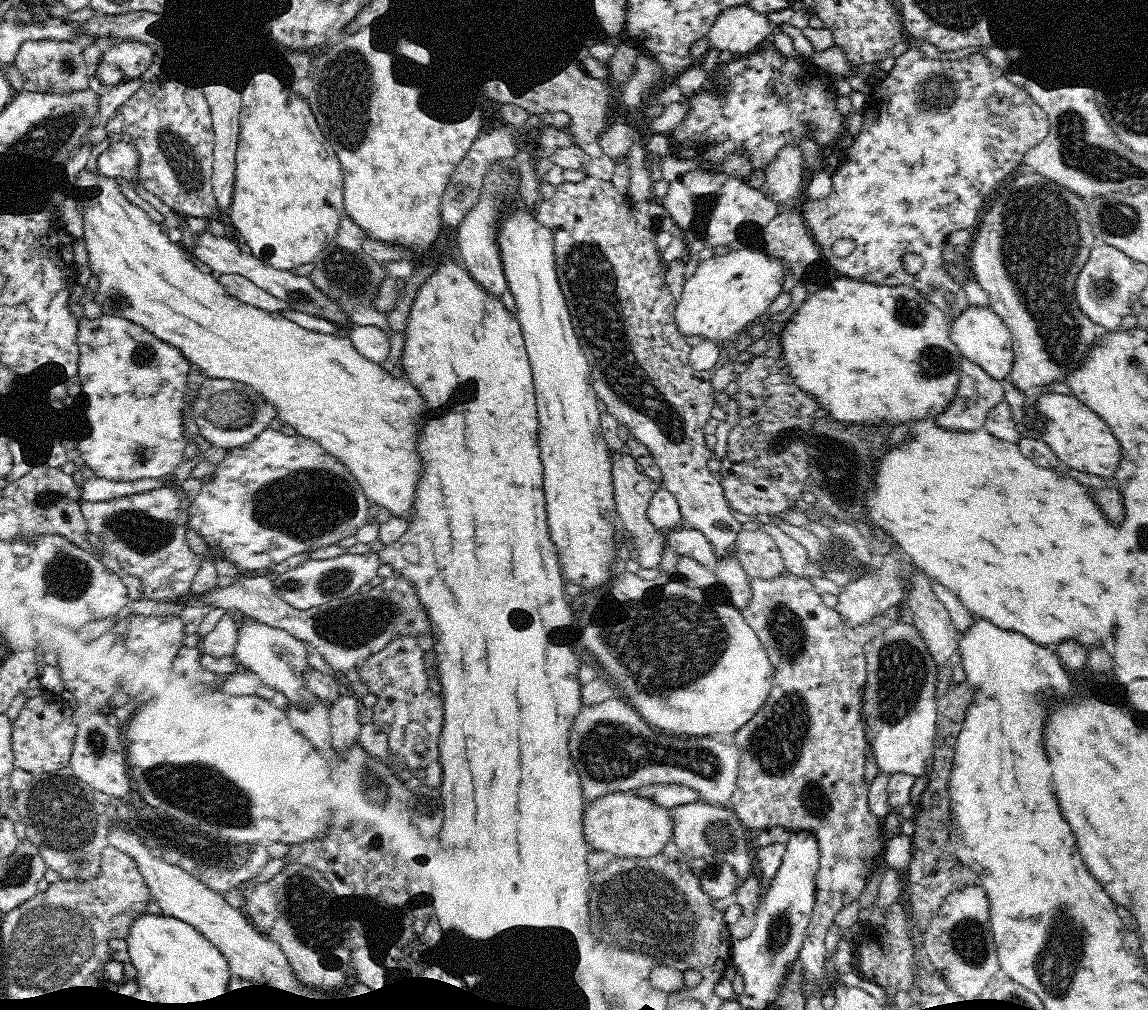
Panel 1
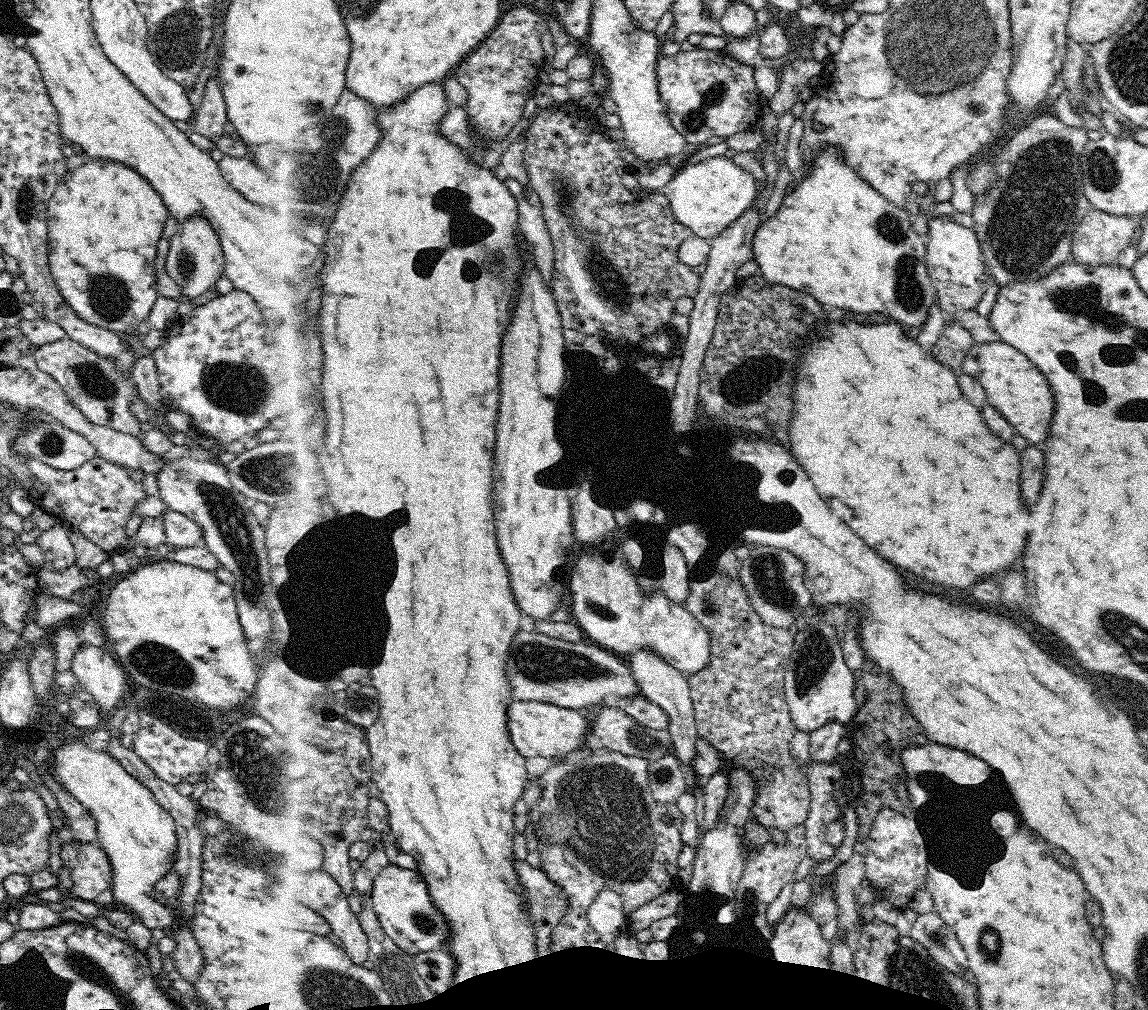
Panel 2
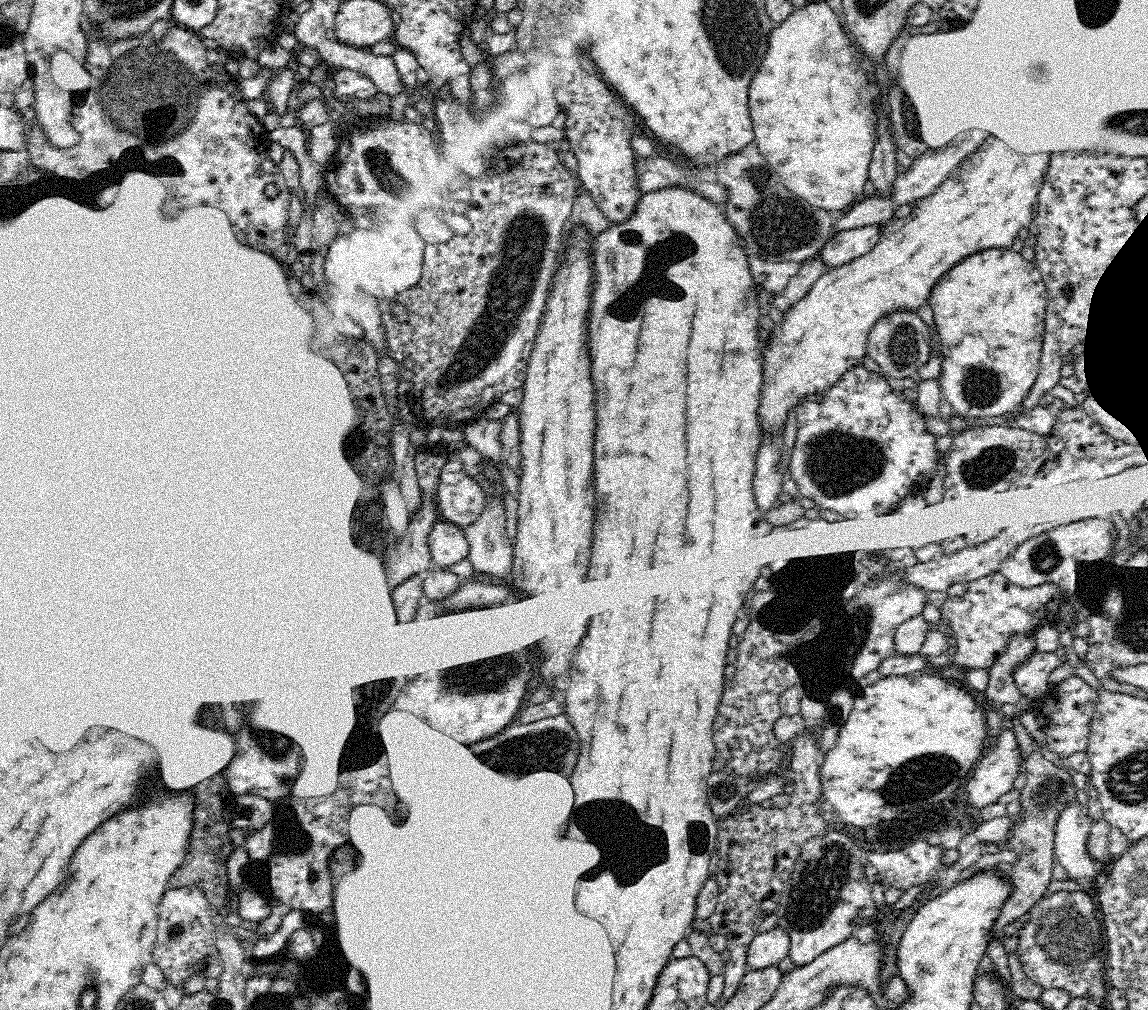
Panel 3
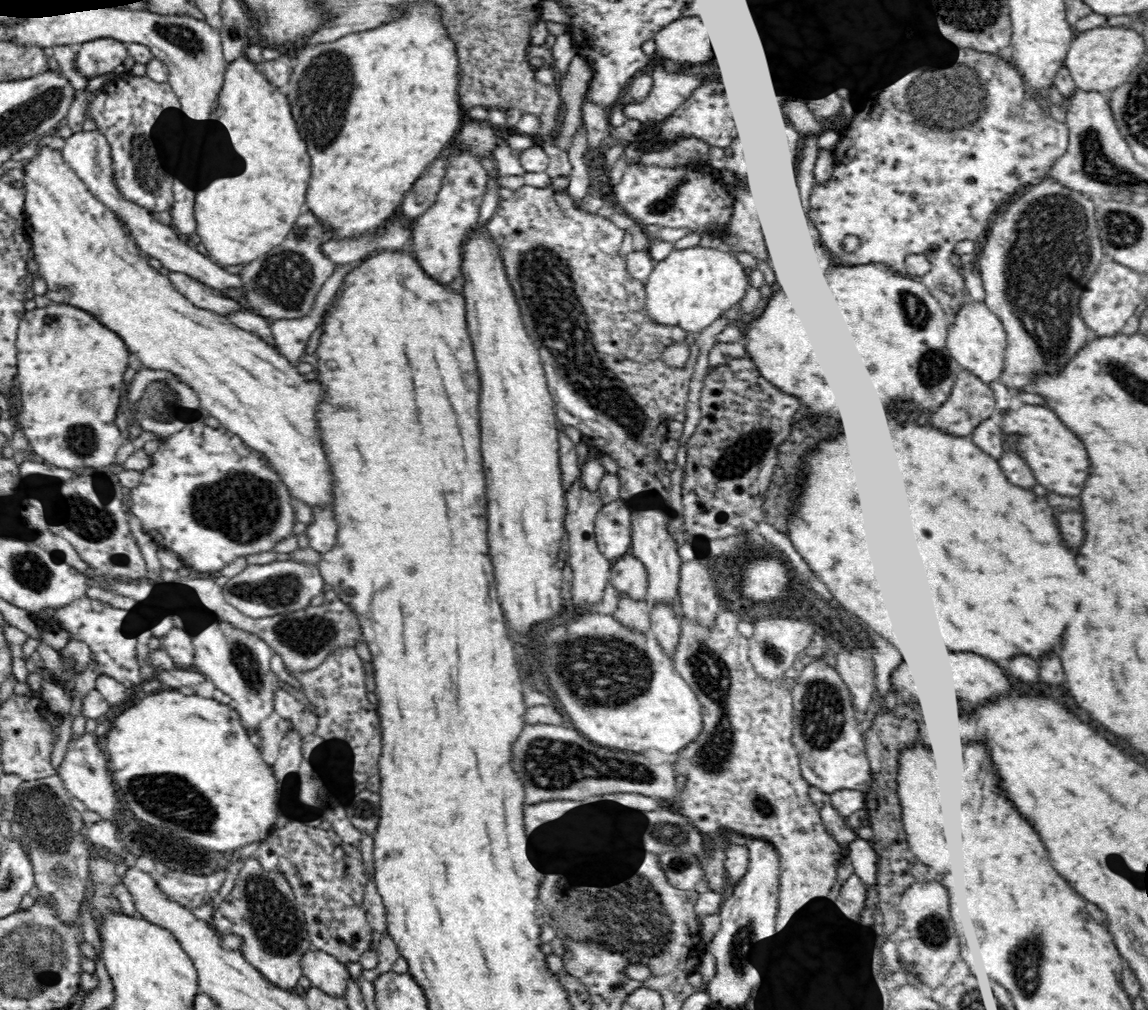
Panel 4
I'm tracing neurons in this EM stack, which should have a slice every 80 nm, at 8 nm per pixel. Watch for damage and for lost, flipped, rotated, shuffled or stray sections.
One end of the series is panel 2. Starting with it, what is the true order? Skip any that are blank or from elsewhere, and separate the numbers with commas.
2, 3, 4, 1

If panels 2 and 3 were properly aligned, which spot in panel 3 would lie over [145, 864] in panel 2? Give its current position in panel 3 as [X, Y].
[934, 975]

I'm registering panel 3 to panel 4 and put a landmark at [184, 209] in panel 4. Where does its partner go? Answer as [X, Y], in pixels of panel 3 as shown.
[882, 151]

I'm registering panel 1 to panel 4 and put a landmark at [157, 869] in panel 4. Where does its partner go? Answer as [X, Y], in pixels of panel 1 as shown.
[178, 858]

